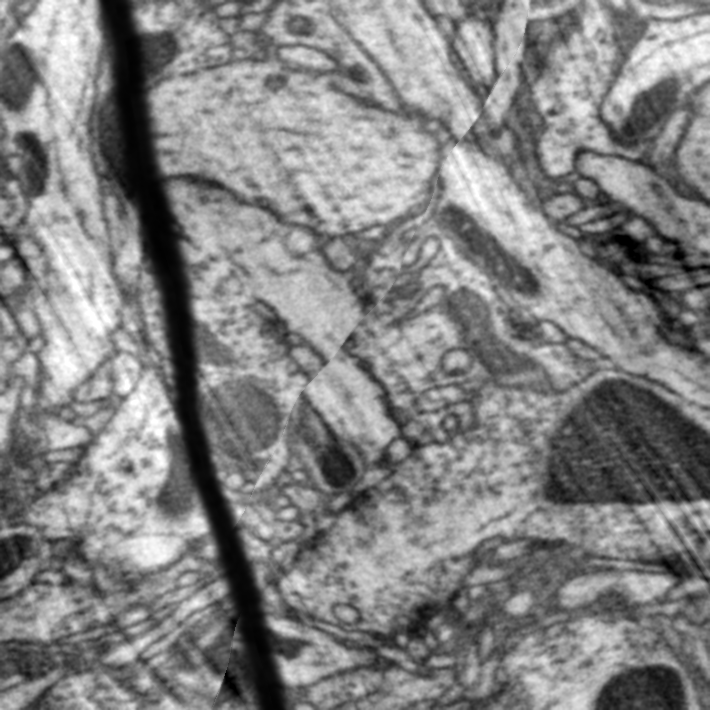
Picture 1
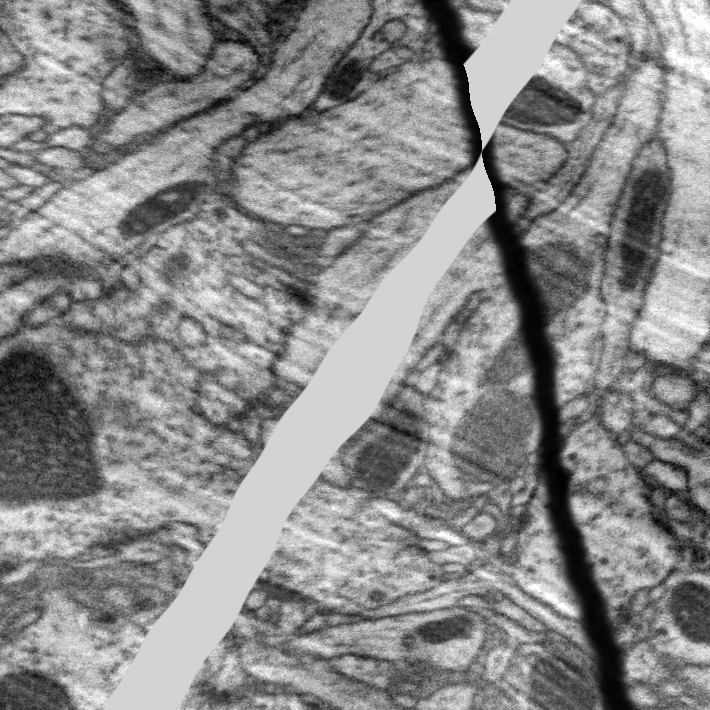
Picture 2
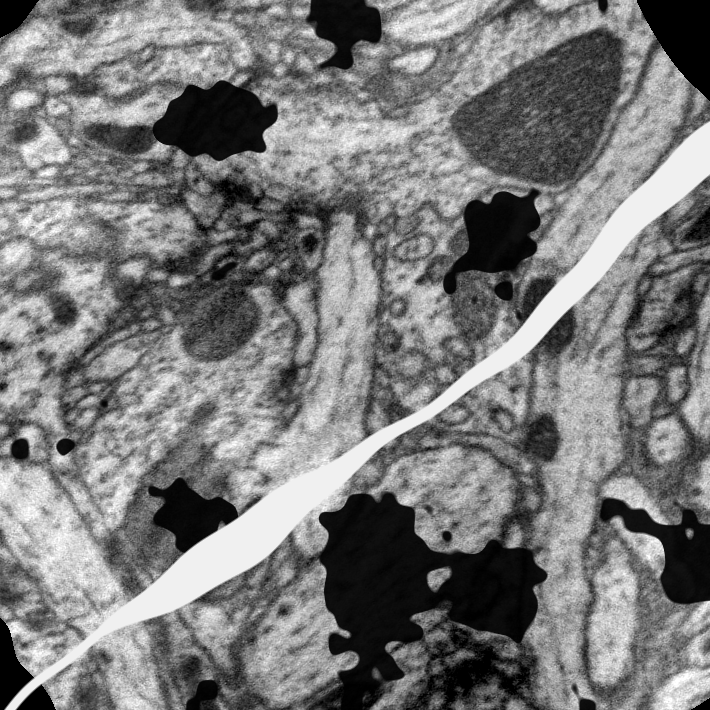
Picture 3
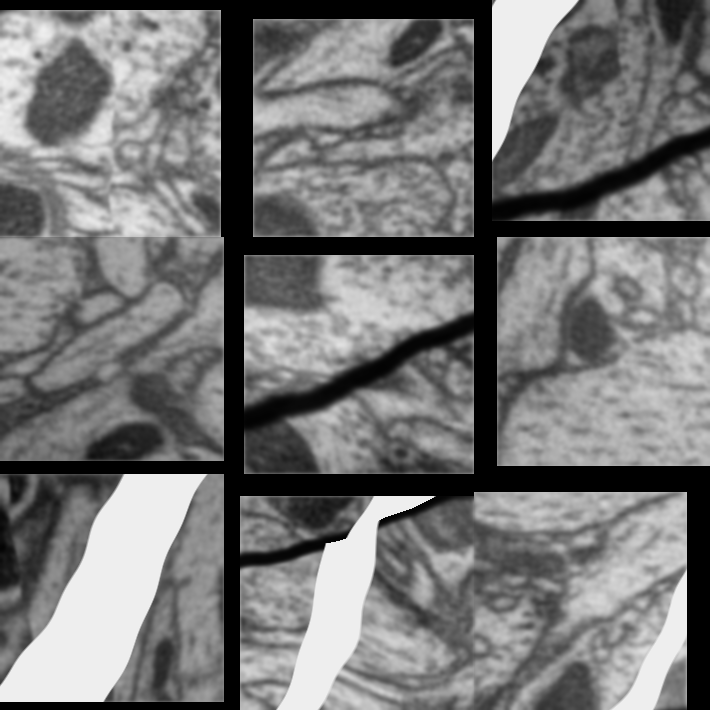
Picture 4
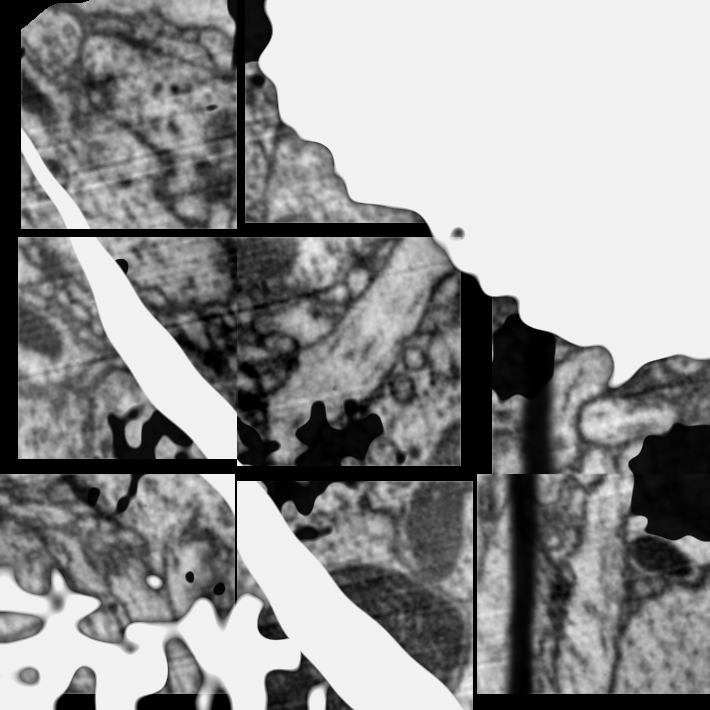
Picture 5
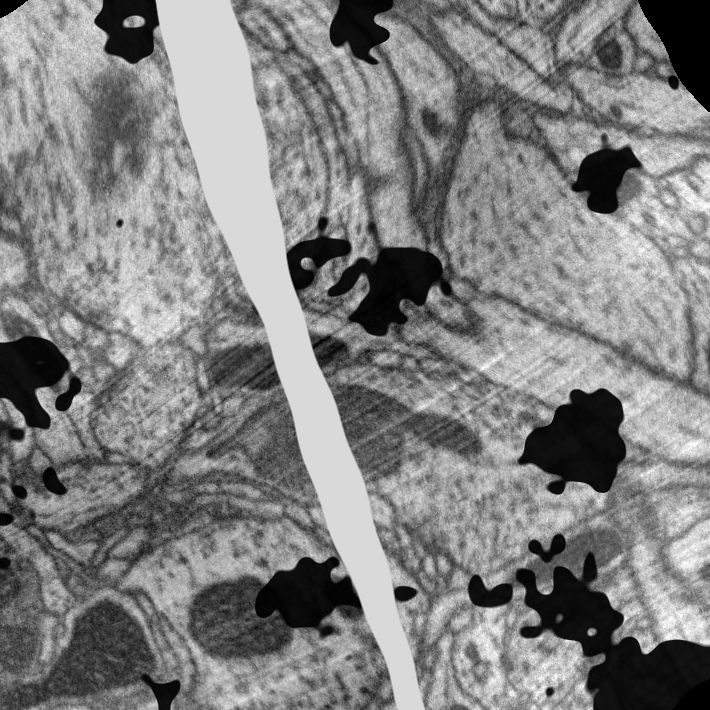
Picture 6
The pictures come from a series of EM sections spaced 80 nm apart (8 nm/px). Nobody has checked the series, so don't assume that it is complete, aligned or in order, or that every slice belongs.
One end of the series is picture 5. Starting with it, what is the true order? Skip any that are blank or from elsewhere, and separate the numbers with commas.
5, 3, 1, 2, 4, 6

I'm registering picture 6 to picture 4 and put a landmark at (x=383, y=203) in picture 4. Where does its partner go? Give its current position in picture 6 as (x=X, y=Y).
(x=206, y=217)

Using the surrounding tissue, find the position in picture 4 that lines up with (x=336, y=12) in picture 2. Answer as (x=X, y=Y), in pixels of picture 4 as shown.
(x=560, y=262)

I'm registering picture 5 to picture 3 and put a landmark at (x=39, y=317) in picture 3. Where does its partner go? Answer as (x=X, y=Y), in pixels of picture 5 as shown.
(x=173, y=144)

